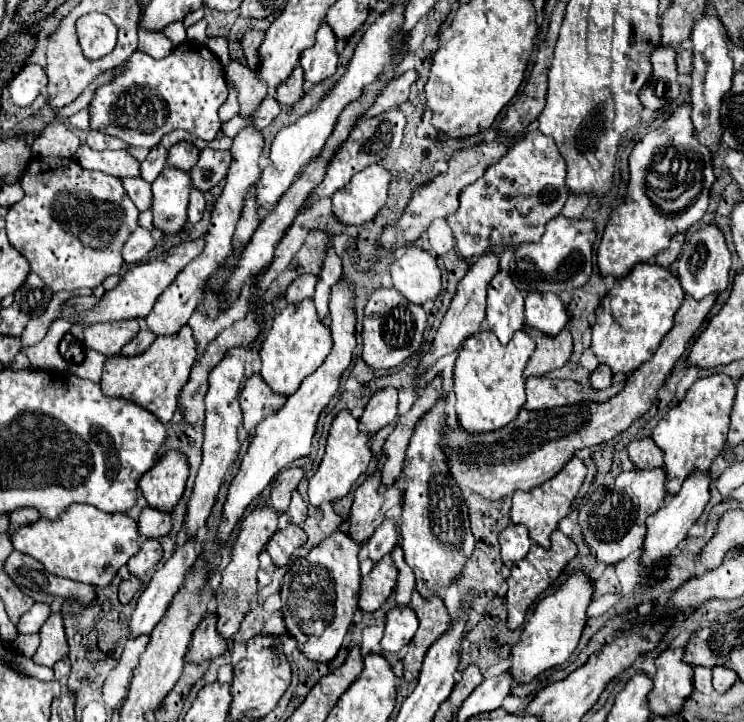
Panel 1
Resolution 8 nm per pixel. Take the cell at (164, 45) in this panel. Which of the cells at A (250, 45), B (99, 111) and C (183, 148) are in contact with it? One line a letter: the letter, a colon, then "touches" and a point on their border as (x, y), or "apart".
A: apart
B: touches (154, 57)
C: apart

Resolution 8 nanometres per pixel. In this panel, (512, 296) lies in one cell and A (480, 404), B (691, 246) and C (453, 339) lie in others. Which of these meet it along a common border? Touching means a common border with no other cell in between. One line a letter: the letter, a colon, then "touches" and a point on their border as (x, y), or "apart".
A: touches (499, 340)
B: apart
C: touches (486, 293)

